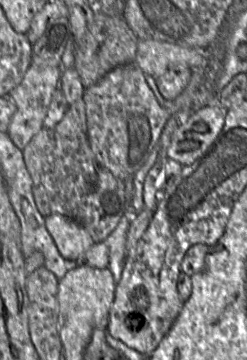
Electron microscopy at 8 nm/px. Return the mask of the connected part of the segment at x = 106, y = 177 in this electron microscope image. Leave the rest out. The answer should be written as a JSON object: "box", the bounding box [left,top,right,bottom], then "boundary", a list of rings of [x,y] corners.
{"box":[22,98,127,244],"boundary":[[[82,98],[79,99],[73,105],[69,106],[65,116],[59,123],[57,123],[57,125],[51,128],[43,128],[35,136],[33,136],[30,142],[22,149],[22,153],[23,153],[25,166],[32,178],[32,191],[33,191],[35,204],[38,211],[43,217],[48,217],[49,215],[52,215],[52,214],[59,214],[73,220],[77,224],[82,226],[90,234],[94,243],[96,244],[96,243],[103,242],[107,238],[107,236],[116,228],[121,217],[124,214],[127,214],[127,201],[126,201],[126,195],[125,195],[124,180],[116,178],[109,170],[100,166],[96,161],[93,151],[91,150],[89,140],[88,140],[88,135],[87,135],[85,103],[82,100]]]}

